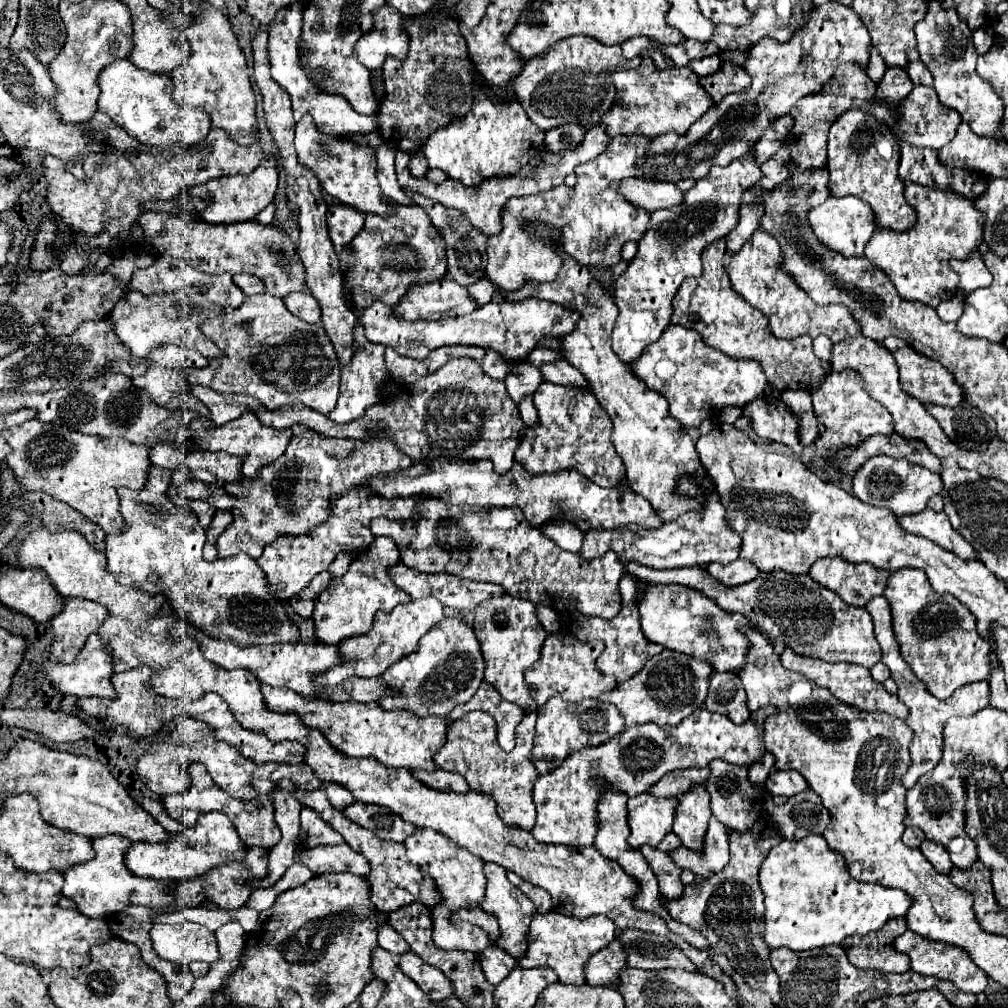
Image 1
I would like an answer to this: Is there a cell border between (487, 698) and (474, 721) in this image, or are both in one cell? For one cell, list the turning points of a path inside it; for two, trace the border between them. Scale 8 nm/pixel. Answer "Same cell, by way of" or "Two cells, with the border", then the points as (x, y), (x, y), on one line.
Two cells, with the border (449, 722), (456, 722), (464, 718), (465, 714), (469, 712), (486, 712), (495, 719), (497, 742), (503, 749)

